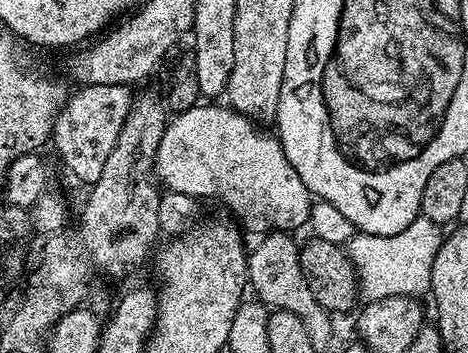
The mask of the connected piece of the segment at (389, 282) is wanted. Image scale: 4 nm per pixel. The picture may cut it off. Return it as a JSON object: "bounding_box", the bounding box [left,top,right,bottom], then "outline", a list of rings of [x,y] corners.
{"bounding_box":[345,218,445,301],"outline":[[[418,218],[409,225],[409,229],[401,229],[401,233],[392,235],[355,234],[345,245],[347,256],[359,276],[359,289],[362,298],[367,301],[409,295],[426,296],[431,290],[431,274],[433,261],[437,257],[437,249],[441,249],[445,238],[440,224],[425,218]]]}

